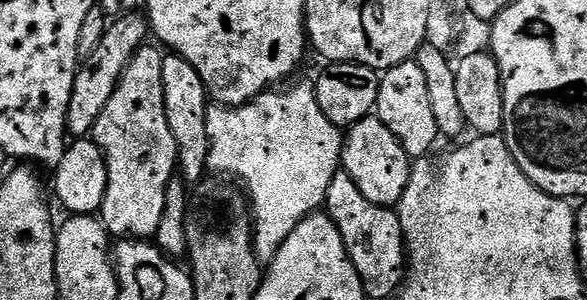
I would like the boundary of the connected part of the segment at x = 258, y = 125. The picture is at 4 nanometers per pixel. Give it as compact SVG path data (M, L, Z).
M308 81L308 83L293 83L294 82L291 82L289 85L286 85L291 85L291 87L283 86L281 89L267 89L263 91L261 95L256 96L255 99L239 107L210 105L207 106L206 109L208 137L210 138L210 148L208 149L208 157L206 158L207 168L209 168L211 172L223 171L226 175L235 175L235 177L246 186L246 191L250 194L250 203L254 206L254 211L252 210L254 253L258 256L259 260L262 261L273 259L275 253L280 249L280 245L284 245L288 233L292 233L292 229L296 229L296 225L300 225L300 221L304 221L308 216L315 214L315 212L325 204L328 185L332 185L332 177L340 170L342 161L343 132L332 121L328 121L328 117L324 117L324 109L320 109L318 98L314 92L314 83L310 81Z

